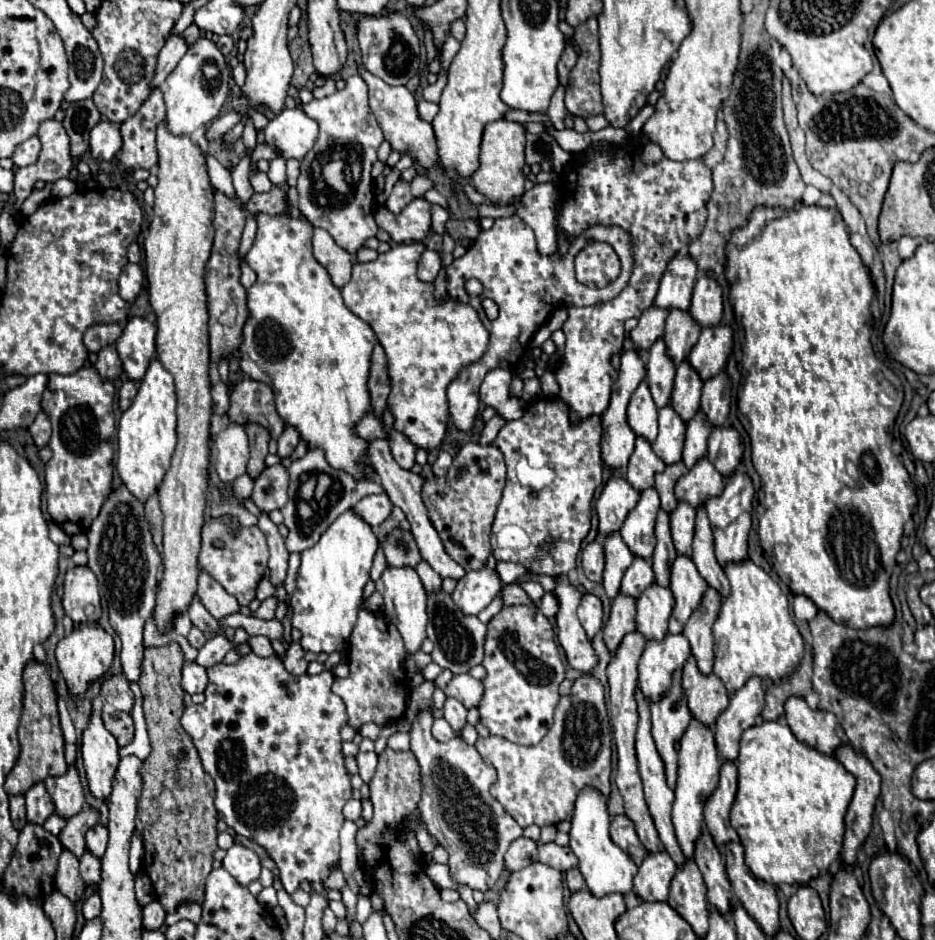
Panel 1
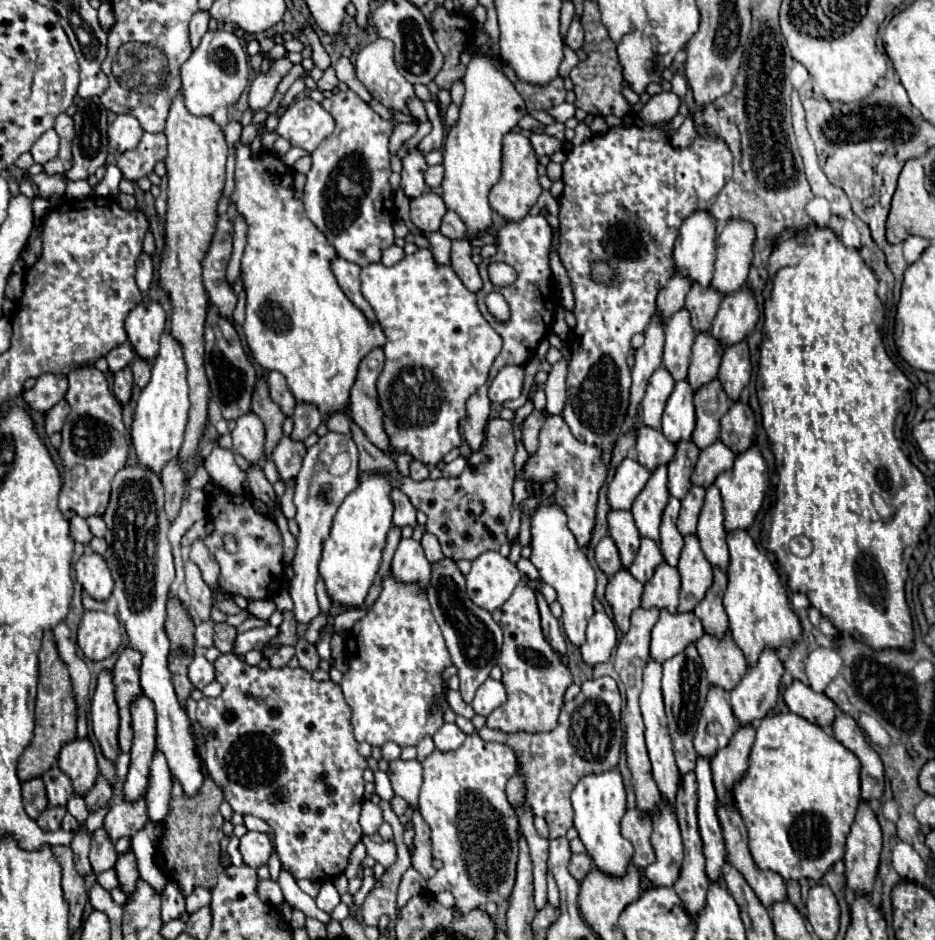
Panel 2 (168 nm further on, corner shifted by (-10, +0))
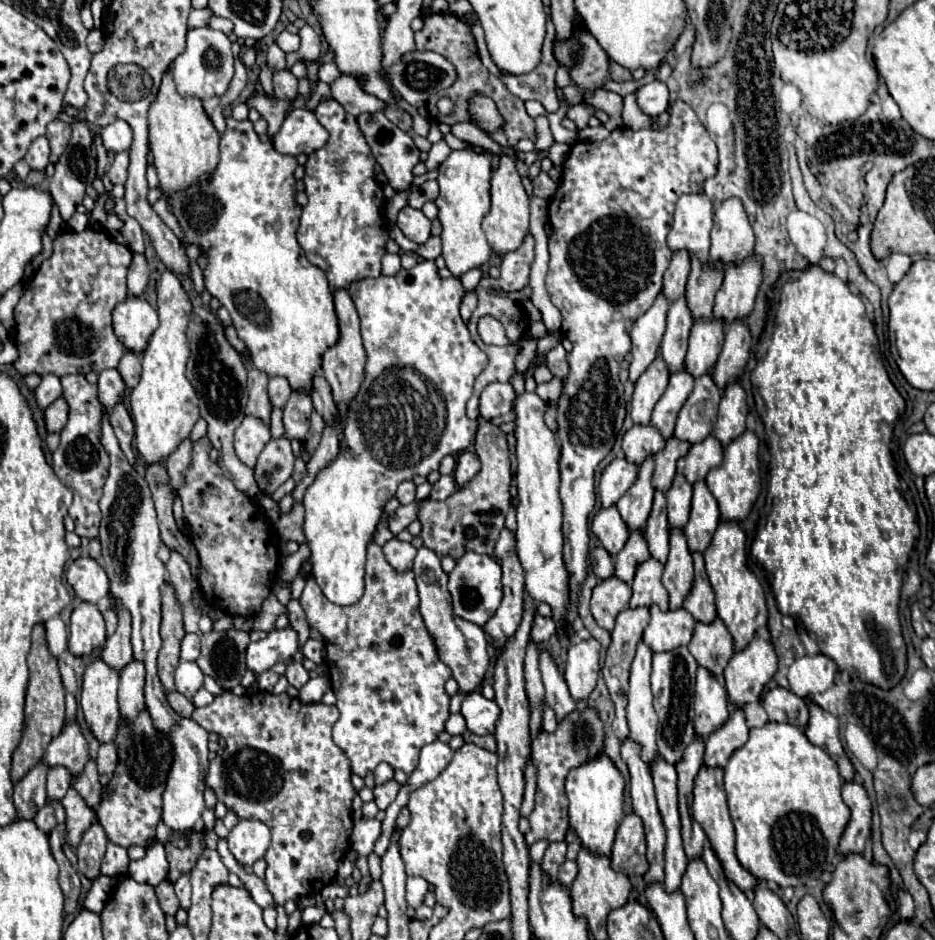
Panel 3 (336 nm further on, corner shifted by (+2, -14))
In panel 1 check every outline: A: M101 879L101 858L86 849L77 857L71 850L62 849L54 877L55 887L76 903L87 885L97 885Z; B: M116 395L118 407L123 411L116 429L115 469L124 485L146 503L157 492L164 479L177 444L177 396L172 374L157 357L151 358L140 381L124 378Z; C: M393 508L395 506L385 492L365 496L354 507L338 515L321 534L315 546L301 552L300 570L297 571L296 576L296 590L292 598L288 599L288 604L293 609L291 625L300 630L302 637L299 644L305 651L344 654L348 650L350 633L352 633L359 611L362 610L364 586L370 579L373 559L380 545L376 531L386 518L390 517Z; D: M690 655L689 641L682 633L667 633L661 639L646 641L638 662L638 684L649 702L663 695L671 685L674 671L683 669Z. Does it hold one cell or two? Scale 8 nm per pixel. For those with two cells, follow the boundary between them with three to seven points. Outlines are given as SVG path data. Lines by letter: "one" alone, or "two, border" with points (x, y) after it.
A: two, border (79, 857), (78, 870), (81, 879), (86, 885)
B: two, border (138, 382), (137, 392), (125, 411)
C: two, border (353, 507), (364, 520), (375, 532)
D: one

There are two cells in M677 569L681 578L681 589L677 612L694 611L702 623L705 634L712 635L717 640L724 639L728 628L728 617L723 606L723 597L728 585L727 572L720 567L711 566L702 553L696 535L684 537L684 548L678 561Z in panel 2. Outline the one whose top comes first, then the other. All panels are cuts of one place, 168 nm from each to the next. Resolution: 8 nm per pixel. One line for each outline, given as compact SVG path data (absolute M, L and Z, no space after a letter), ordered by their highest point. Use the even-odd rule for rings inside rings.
M696 535L684 537L677 569L681 578L677 612L693 611L713 584L713 566L704 557Z
M713 567L713 584L700 604L694 607L694 614L702 623L705 634L717 640L724 639L728 628L728 617L723 606L723 597L728 585L727 572Z

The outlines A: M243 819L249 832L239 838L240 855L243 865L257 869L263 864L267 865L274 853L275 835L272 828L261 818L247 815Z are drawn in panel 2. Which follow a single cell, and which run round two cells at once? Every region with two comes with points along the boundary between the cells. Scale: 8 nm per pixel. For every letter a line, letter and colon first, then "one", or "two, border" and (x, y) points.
A: two, border (249, 831), (263, 833), (273, 848)

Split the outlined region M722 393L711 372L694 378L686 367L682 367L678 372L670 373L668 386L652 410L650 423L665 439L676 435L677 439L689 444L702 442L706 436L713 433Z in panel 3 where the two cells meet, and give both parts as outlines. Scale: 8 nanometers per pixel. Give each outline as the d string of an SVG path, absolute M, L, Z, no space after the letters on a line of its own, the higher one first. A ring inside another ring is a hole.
M686 367L670 373L668 386L660 400L656 402L650 419L652 427L656 427L665 439L674 435L678 413L691 394L694 383L694 376L686 370Z
M711 372L695 378L692 392L677 416L674 431L677 439L697 444L713 433L722 393Z

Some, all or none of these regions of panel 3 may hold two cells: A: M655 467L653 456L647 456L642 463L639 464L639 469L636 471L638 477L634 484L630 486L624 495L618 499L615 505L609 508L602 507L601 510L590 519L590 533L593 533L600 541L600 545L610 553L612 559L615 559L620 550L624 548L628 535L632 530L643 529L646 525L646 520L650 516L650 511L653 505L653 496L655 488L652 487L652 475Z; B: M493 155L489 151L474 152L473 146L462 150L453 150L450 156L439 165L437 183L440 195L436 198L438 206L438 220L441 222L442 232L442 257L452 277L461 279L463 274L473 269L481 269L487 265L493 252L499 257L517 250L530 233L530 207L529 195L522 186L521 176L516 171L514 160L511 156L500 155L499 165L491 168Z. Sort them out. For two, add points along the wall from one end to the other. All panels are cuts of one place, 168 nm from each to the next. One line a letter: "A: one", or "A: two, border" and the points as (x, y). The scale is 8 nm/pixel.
A: two, border (615, 504), (621, 519), (631, 530)
B: two, border (493, 169), (490, 175), (490, 206), (480, 223), (486, 241), (493, 251)

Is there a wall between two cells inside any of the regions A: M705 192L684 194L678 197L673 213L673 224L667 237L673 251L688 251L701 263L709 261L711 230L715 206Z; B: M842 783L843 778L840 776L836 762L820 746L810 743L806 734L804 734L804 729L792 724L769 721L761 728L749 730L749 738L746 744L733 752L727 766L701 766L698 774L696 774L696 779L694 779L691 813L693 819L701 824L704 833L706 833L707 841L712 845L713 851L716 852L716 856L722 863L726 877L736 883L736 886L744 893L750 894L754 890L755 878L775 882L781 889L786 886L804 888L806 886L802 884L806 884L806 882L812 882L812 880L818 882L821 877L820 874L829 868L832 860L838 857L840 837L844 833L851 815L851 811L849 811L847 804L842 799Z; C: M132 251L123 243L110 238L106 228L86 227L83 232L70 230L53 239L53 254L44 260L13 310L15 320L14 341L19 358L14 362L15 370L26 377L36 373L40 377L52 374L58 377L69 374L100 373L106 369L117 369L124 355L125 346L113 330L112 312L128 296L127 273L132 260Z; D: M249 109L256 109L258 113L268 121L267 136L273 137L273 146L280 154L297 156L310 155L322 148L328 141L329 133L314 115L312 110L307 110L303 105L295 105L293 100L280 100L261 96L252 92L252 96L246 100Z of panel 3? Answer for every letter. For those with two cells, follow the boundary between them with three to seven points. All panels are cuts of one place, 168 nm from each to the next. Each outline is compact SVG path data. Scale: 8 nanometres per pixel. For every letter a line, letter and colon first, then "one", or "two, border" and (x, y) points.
A: one
B: two, border (723, 767), (722, 785), (728, 813), (734, 829), (734, 853), (737, 859), (755, 877)
C: one
D: two, border (295, 105), (285, 115), (273, 136)

